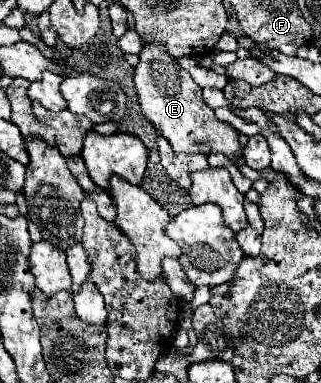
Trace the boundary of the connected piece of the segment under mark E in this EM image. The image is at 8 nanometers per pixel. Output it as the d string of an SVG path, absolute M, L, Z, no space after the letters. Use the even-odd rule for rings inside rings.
M144 44L138 58L140 62L134 68L138 102L144 116L172 144L174 152L222 152L230 160L236 160L240 150L238 132L230 124L216 120L214 110L202 100L202 88L178 64L178 60L172 58L162 44Z

